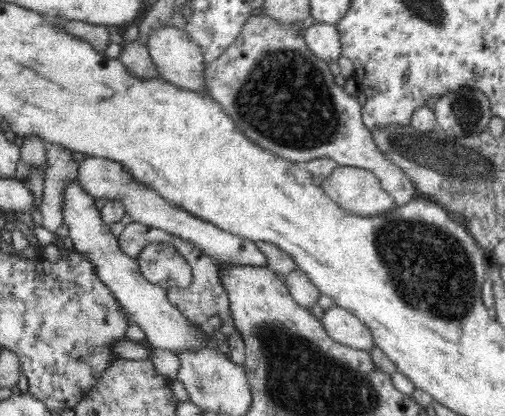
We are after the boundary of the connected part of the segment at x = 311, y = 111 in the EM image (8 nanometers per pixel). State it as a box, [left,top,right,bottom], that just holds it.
[205,16,420,206]

